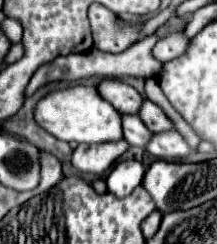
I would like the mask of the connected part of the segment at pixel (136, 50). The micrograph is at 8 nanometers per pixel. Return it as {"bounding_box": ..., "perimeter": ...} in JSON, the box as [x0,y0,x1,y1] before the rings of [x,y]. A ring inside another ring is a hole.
{"bounding_box":[24,16,188,98],"perimeter":[[[174,16],[170,18],[166,24],[162,24],[152,36],[146,36],[138,42],[134,42],[128,50],[120,52],[120,54],[110,54],[110,52],[102,52],[98,48],[92,48],[88,52],[82,52],[82,54],[70,54],[70,56],[58,56],[54,62],[48,62],[46,66],[40,66],[36,70],[36,74],[32,76],[32,80],[28,82],[26,86],[26,92],[24,96],[30,98],[40,86],[46,86],[50,82],[72,82],[72,80],[80,80],[80,78],[88,78],[88,76],[100,76],[100,78],[124,78],[124,76],[136,76],[136,78],[156,78],[162,70],[162,64],[158,60],[152,58],[152,48],[154,44],[168,32],[180,32],[184,30],[188,24],[188,18],[186,16]]]}

